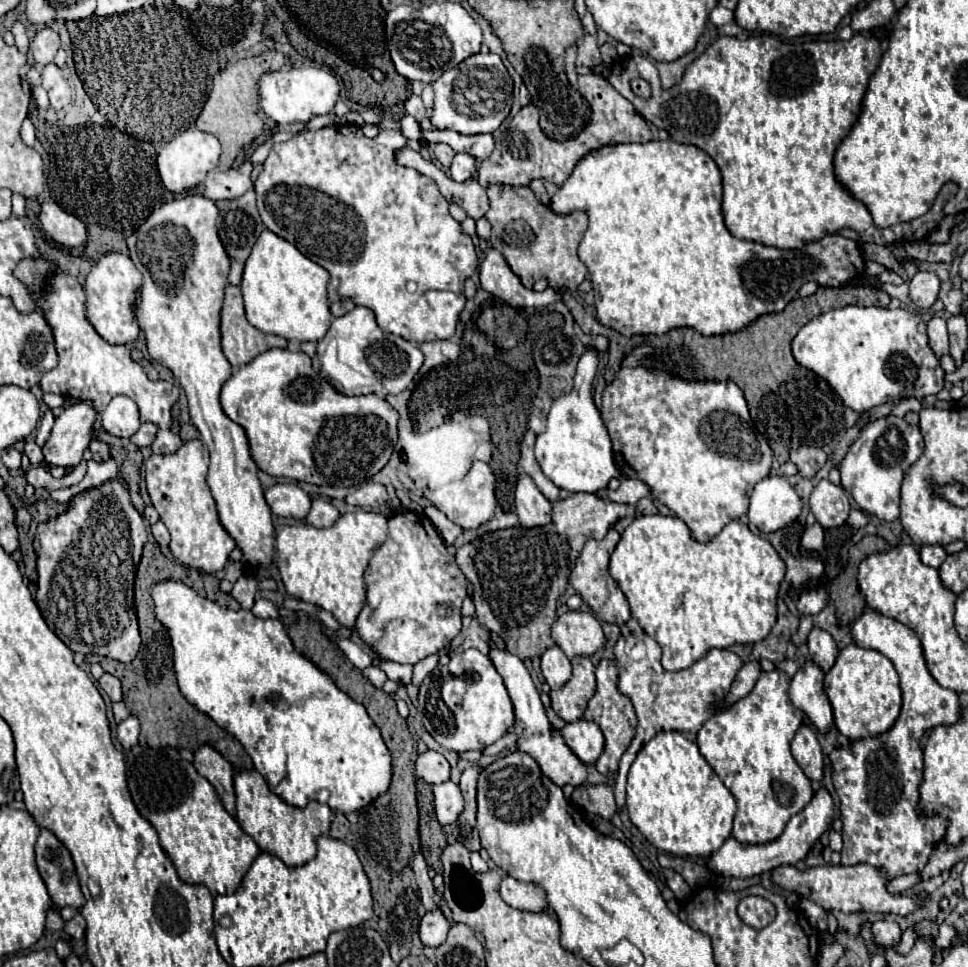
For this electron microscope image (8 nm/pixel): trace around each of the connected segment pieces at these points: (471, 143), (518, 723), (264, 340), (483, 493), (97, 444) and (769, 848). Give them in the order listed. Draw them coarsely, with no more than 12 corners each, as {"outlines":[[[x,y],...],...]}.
{"outlines":[[[433,129],[433,141],[443,141],[455,153],[487,159],[493,151],[491,135],[461,135]],[[489,643],[515,707],[517,747],[559,787],[587,765],[551,727],[525,663]],[[229,285],[221,309],[223,353],[241,369],[289,341],[245,319],[241,289]],[[483,461],[425,497],[463,529],[497,507],[495,475]],[[93,439],[89,449],[93,461],[103,463],[109,457],[109,445]],[[819,787],[781,837],[729,837],[707,859],[713,873],[747,879],[805,859],[831,827],[833,797]]]}

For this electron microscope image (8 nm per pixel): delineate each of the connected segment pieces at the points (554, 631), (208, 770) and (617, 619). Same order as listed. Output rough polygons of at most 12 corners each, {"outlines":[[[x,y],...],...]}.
{"outlines":[[[587,611],[557,617],[551,637],[569,659],[591,657],[607,641]],[[211,745],[193,755],[199,775],[217,789],[235,815],[233,767]],[[619,533],[589,539],[571,585],[607,623],[631,619],[623,591],[609,575]]]}

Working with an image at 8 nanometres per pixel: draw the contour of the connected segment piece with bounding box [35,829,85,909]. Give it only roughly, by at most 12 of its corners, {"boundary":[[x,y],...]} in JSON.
{"boundary":[[41,829],[39,873],[59,909],[81,909],[75,865],[65,845]]}

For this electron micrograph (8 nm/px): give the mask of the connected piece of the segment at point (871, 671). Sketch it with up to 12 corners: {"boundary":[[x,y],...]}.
{"boundary":[[847,645],[825,675],[847,739],[889,731],[899,675],[873,649]]}

